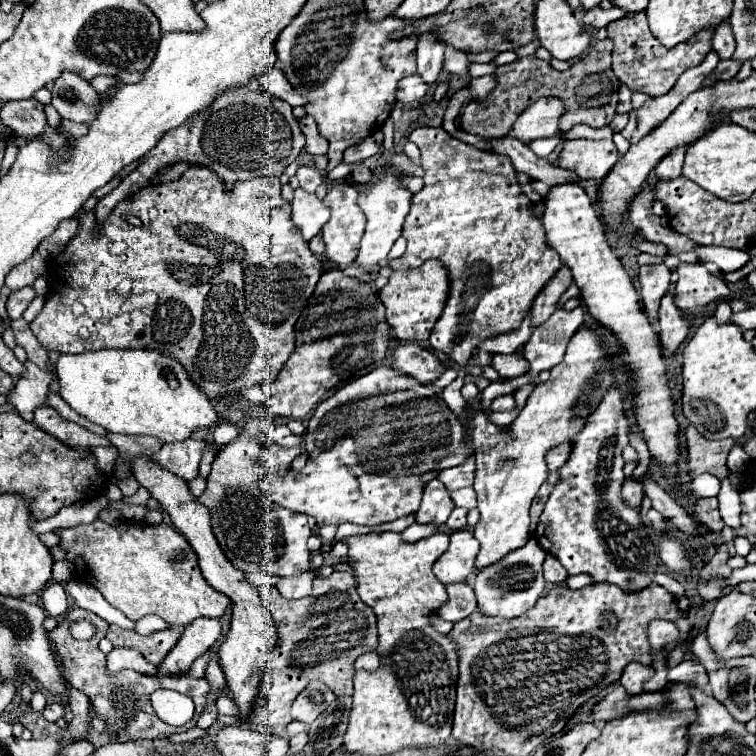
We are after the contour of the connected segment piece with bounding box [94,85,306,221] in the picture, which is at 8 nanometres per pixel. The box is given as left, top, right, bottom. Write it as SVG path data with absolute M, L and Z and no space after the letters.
M246 85L226 89L208 105L208 109L194 113L178 129L164 133L156 147L138 161L138 167L128 177L124 177L114 191L98 199L94 215L98 221L104 221L120 201L136 193L140 187L150 185L156 173L174 163L208 167L226 183L246 181L260 175L280 177L284 169L300 155L304 143L306 139L288 103L270 97L268 93L252 91Z

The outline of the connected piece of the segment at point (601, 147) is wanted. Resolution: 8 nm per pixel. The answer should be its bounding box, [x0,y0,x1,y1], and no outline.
[560,139,620,179]

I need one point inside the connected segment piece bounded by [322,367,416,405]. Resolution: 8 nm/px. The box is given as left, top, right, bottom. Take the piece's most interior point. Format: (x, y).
(381, 380)

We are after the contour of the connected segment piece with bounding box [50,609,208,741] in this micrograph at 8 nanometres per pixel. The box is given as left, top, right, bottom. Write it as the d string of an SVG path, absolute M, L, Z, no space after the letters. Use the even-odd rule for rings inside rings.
M74 609L74 611L70 611L70 613L58 623L58 627L56 627L54 631L50 631L50 639L54 641L54 645L56 645L58 653L60 653L60 659L62 659L62 665L64 665L64 677L70 681L72 687L80 689L82 693L86 693L86 695L90 697L90 703L92 703L94 711L106 721L106 725L108 725L108 729L110 729L110 735L116 739L116 733L118 733L118 739L124 739L124 741L126 741L126 737L128 737L128 739L132 739L132 741L138 741L138 739L142 741L142 739L164 739L164 737L170 735L170 733L180 733L180 731L192 729L192 727L196 725L196 719L200 717L204 705L206 705L206 693L208 693L208 683L206 683L206 679L190 679L190 677L186 677L186 675L180 675L180 677L156 677L156 675L154 675L154 677L148 677L148 675L142 675L142 673L136 673L136 671L130 671L130 669L120 671L120 673L116 673L116 675L106 675L106 655L98 649L98 643L100 643L100 639L104 637L104 633L106 633L108 627L109 624L98 615L90 613L90 611L84 611L84 609ZM80 619L86 619L86 621L90 621L90 623L95 626L96 633L94 633L94 637L90 637L90 639L86 639L86 641L78 641L78 639L74 639L74 637L70 635L70 625L76 623L76 621L80 621ZM162 687L170 687L170 689L174 689L174 691L180 691L180 693L192 697L194 703L196 703L196 713L194 713L196 719L192 717L192 721L186 723L184 727L166 725L166 723L154 713L154 709L152 709L152 705L150 705L150 699L148 699L150 693L154 693L156 689L162 689Z

